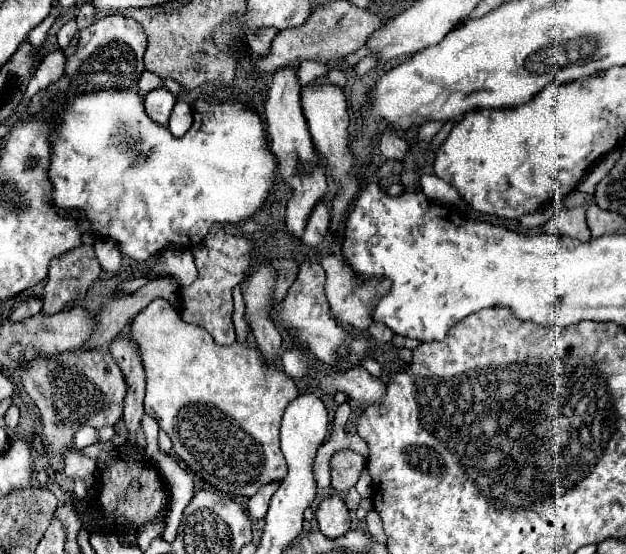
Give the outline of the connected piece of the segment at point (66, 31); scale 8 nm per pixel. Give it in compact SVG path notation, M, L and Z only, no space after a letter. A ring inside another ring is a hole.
M71 19L71 21L67 21L63 27L61 27L61 31L57 33L57 41L59 41L59 47L61 49L65 49L67 45L69 45L69 41L73 39L73 35L77 33L77 25L75 25L75 21Z

